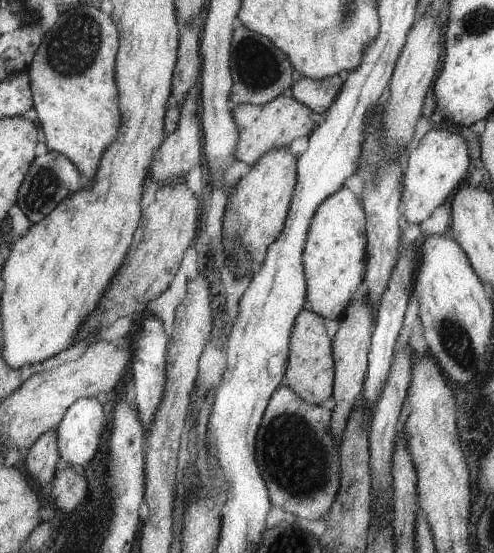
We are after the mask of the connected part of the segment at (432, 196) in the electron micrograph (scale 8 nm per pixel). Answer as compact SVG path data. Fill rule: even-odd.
M454 129L430 130L419 142L416 149L412 149L407 156L406 174L403 176L403 217L410 224L423 223L433 215L433 211L443 205L451 195L453 190L467 177L467 167L469 167L469 150L467 143L459 136L459 132Z

